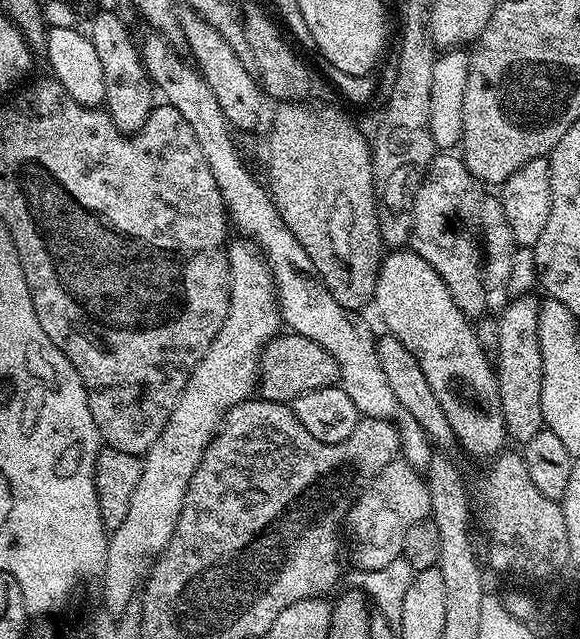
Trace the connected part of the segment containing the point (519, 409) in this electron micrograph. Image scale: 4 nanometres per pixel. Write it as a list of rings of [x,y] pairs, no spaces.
[[[520,295],[498,315],[498,353],[494,357],[494,370],[507,438],[517,439],[520,445],[530,441],[534,433],[545,430],[542,417],[542,349],[538,345],[540,304],[539,298]]]

